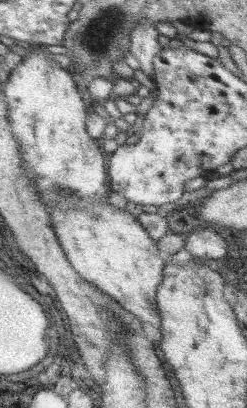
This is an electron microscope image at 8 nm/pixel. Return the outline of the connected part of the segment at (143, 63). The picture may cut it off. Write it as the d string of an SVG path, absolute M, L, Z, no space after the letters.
M141 21L130 33L129 52L139 61L140 71L153 79L153 61L162 49L158 42L160 33L149 21Z

